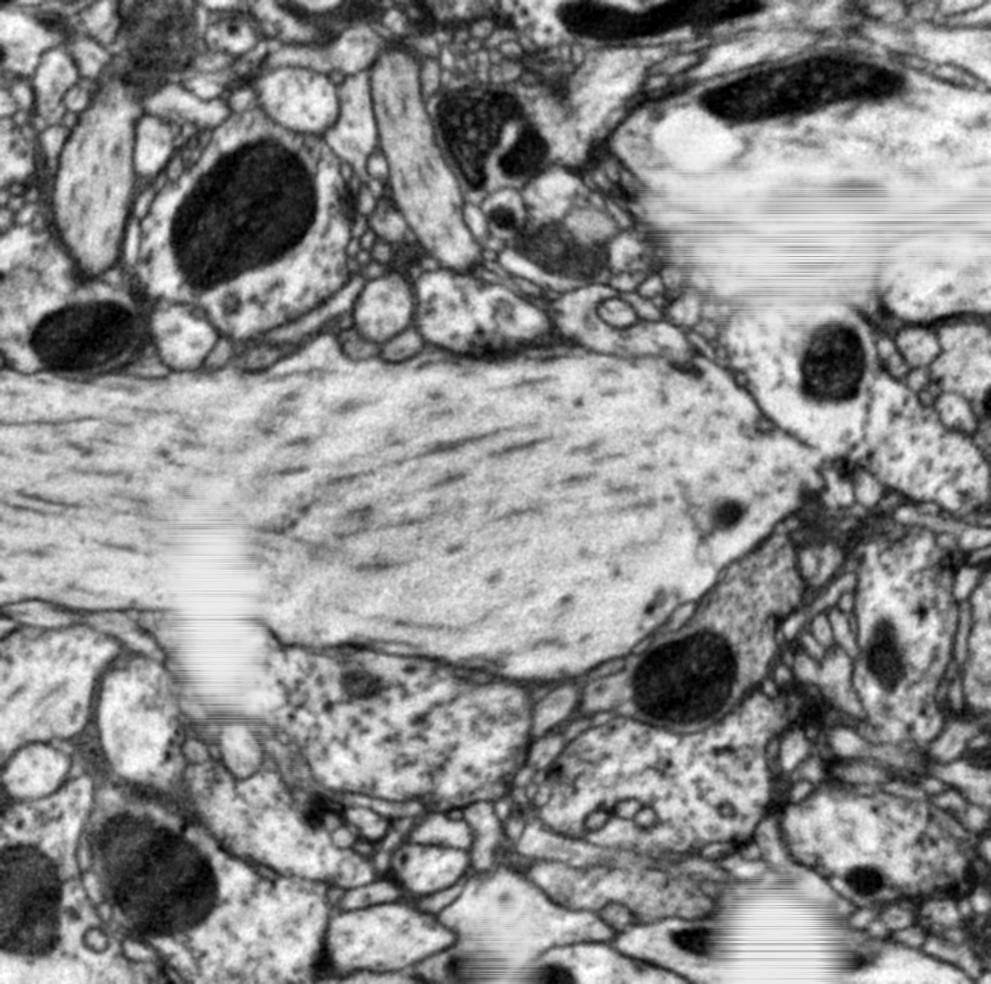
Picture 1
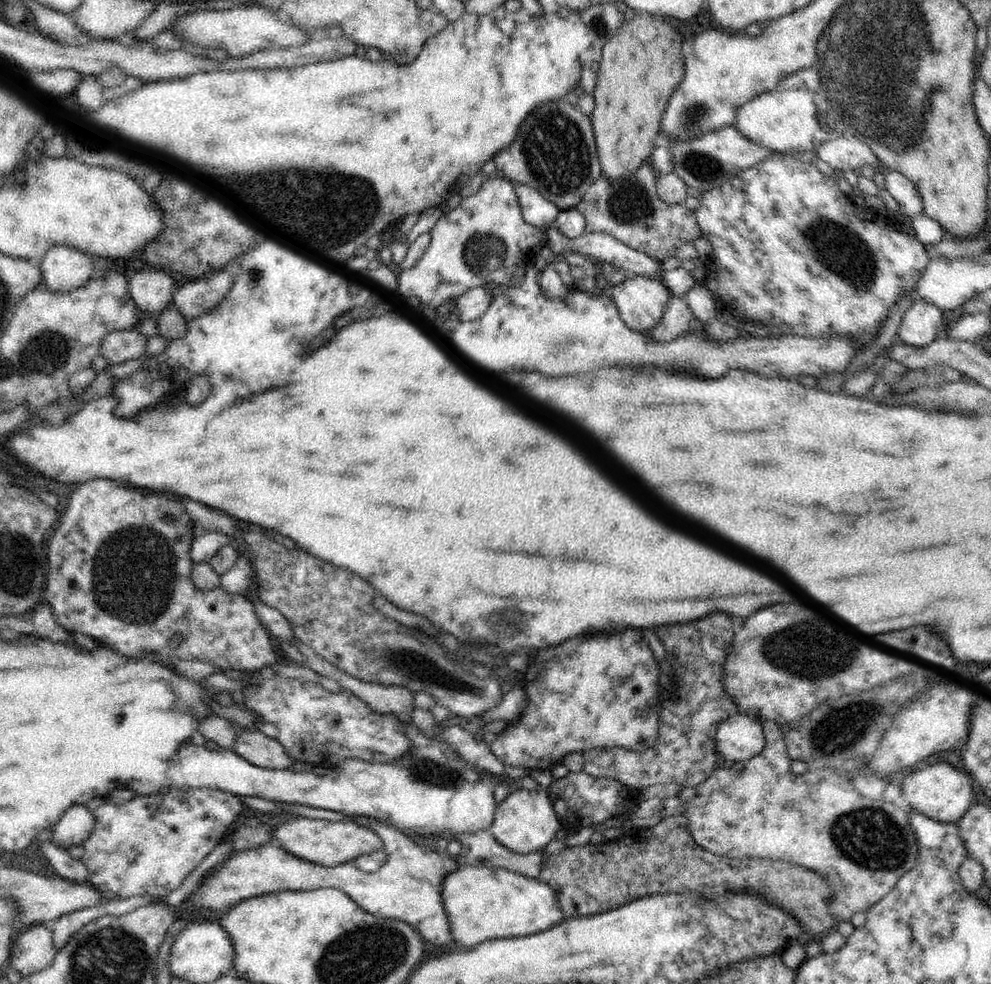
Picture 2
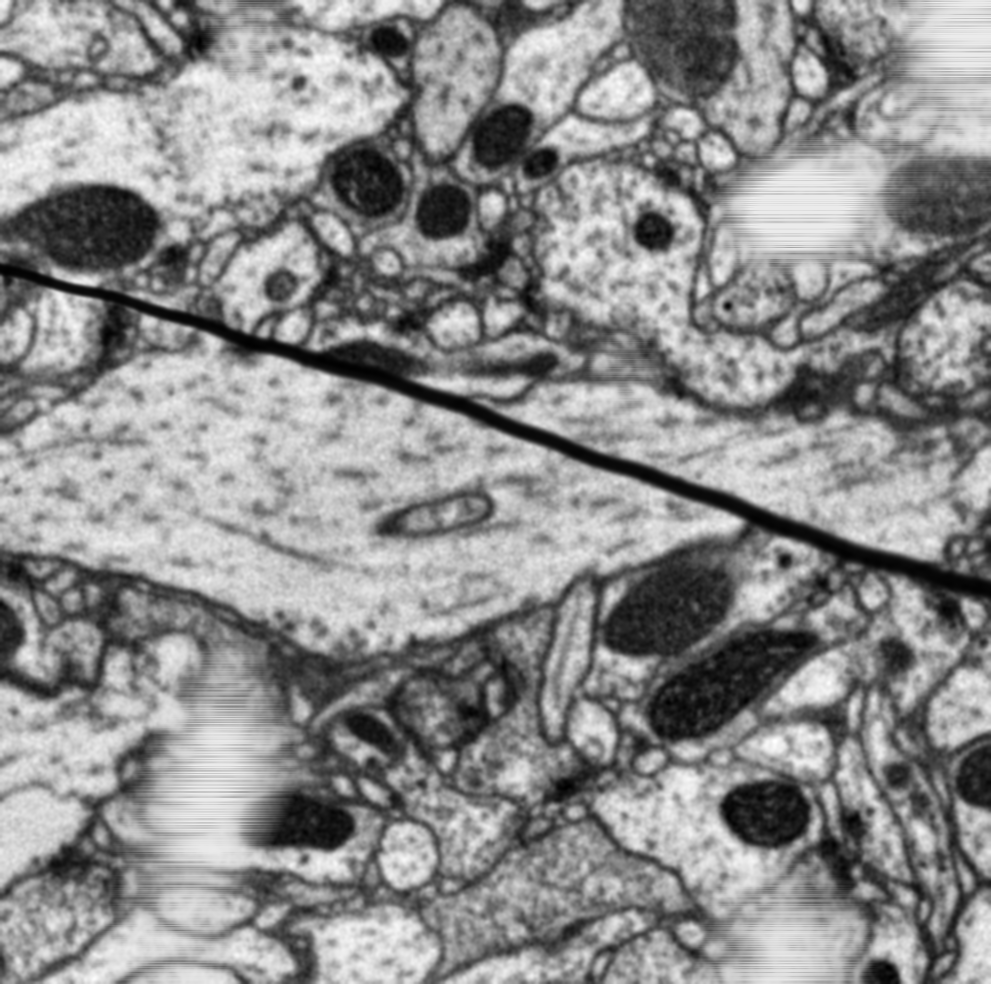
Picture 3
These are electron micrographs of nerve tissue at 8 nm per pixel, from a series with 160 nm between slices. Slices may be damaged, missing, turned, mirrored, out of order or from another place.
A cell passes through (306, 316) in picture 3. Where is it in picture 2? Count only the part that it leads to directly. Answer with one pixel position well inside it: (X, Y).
(472, 305)

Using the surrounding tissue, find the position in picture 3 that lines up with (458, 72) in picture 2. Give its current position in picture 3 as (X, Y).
(223, 87)

